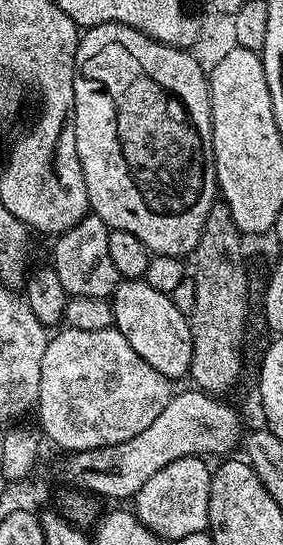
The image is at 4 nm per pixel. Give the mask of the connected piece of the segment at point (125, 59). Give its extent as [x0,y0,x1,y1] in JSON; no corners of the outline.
[74,22,218,258]

